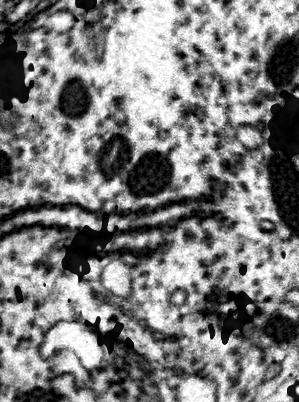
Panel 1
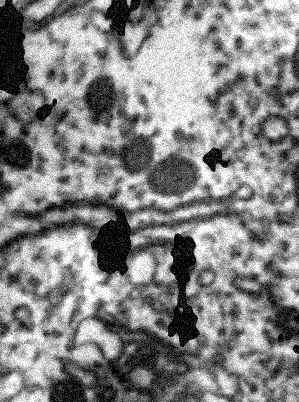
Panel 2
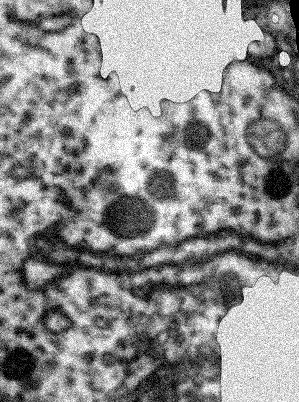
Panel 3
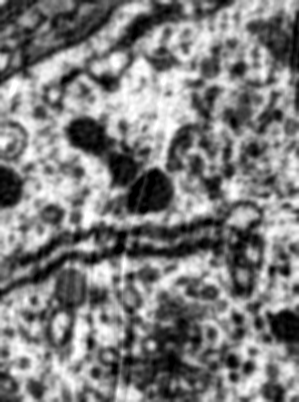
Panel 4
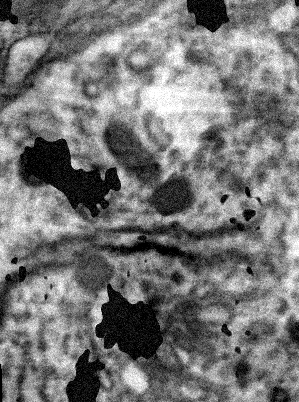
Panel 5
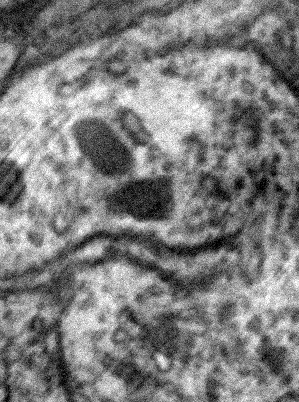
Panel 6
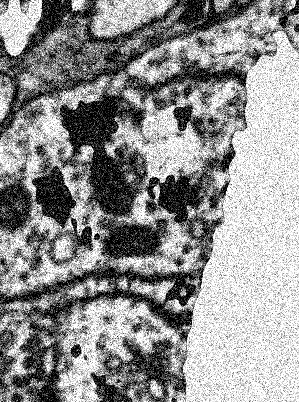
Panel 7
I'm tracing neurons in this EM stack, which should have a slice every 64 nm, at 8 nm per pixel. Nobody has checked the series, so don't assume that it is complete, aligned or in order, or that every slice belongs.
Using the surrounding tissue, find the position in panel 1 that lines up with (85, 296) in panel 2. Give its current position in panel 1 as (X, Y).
(56, 300)

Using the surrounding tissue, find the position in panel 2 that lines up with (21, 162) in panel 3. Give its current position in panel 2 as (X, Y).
(276, 118)

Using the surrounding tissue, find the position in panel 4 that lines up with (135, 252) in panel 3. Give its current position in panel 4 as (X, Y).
(152, 229)

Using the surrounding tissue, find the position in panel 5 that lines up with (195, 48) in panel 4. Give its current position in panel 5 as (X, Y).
(228, 42)

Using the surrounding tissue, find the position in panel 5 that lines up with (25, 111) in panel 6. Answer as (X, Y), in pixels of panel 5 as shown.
(54, 106)

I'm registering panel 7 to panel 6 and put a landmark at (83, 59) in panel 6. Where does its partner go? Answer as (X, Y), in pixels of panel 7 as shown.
(86, 92)

